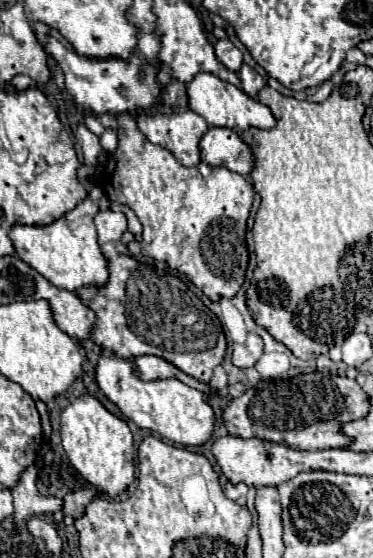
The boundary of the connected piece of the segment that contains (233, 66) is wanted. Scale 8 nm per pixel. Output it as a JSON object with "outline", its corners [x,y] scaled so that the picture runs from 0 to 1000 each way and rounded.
{"outline":[[[611,70],[579,73],[574,91],[579,91],[584,109],[590,109],[601,120],[611,120],[617,127],[638,127],[638,124],[643,124],[643,116],[649,116],[649,95],[643,95]]]}

